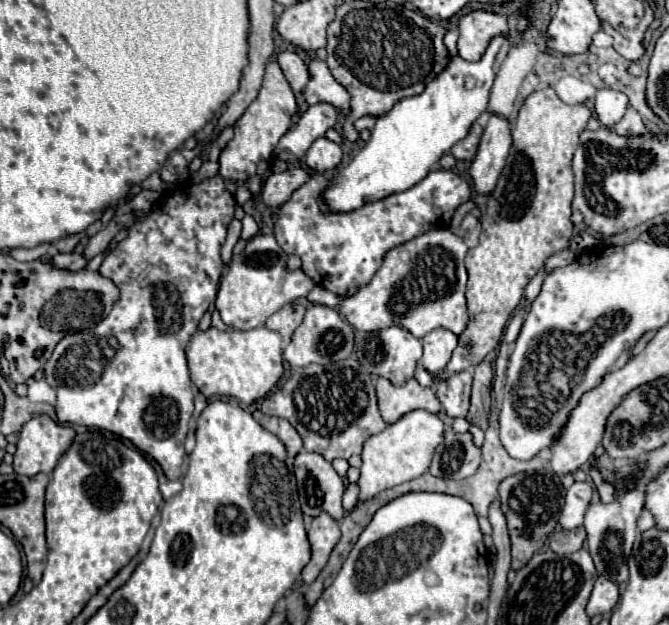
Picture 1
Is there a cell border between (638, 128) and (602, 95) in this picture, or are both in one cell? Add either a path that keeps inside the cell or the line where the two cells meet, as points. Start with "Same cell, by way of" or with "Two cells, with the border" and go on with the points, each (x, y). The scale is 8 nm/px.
Two cells, with the border (613, 129), (613, 126), (617, 122), (619, 122), (621, 118), (623, 118), (627, 106), (629, 105)

